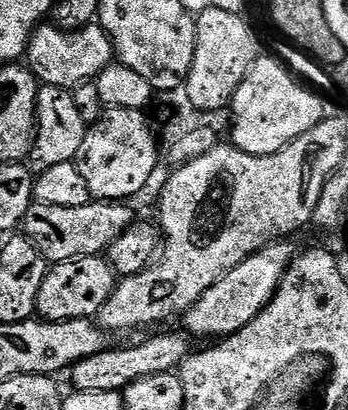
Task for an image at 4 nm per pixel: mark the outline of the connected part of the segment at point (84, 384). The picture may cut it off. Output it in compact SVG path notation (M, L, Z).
M185 333L154 334L147 342L138 342L135 346L122 346L119 350L107 348L96 352L96 356L88 356L84 360L69 367L70 382L73 389L80 394L96 392L97 394L117 394L126 389L128 384L136 380L144 380L144 376L156 376L177 371L182 361L191 354L191 339Z

